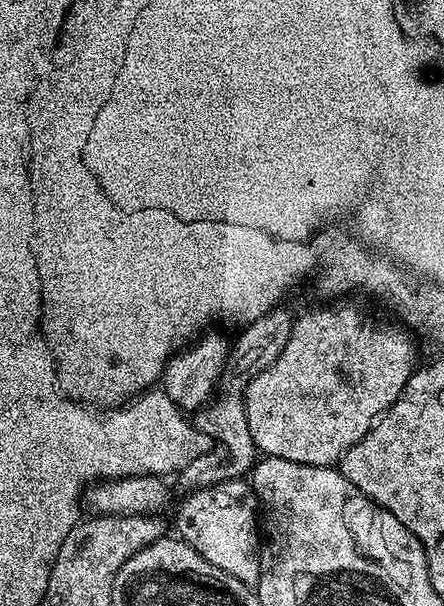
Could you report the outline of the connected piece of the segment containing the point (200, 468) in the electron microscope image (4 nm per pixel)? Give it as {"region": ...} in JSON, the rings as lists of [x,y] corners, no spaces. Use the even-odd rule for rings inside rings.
{"region":[[[277,307],[266,311],[262,319],[243,326],[239,330],[240,338],[231,342],[228,351],[228,362],[218,382],[218,392],[213,400],[200,409],[195,410],[194,424],[198,431],[212,437],[212,449],[206,455],[198,455],[188,466],[181,469],[178,480],[185,485],[185,490],[191,491],[210,487],[219,481],[234,481],[243,478],[258,460],[258,450],[250,435],[250,423],[246,423],[246,407],[244,392],[253,377],[257,377],[270,363],[282,355],[282,347],[286,347],[286,339],[290,339],[290,331],[294,313],[285,307]]]}

